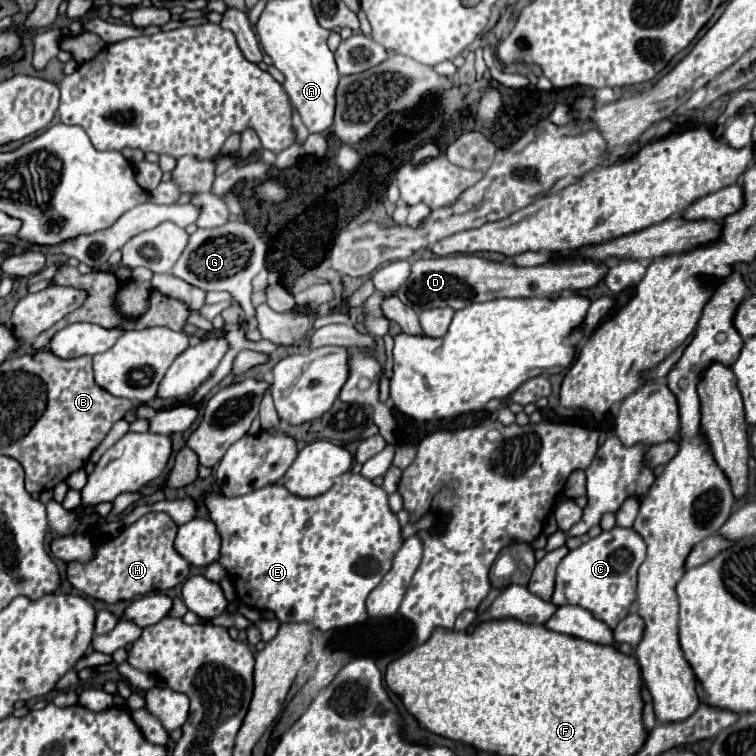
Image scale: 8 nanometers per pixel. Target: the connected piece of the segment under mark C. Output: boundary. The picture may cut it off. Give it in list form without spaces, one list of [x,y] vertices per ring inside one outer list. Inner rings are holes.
[[[615,526],[611,532],[601,532],[597,538],[581,544],[563,558],[555,578],[555,594],[551,602],[557,606],[575,604],[589,610],[595,618],[615,628],[627,614],[635,600],[637,570],[645,560],[645,542],[633,528]]]

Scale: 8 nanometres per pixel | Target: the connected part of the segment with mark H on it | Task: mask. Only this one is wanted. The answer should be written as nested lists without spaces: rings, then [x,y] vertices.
[[[149,512],[131,526],[123,528],[117,536],[97,544],[95,558],[87,562],[67,562],[67,580],[79,592],[115,604],[133,600],[151,592],[163,592],[183,584],[189,578],[189,562],[175,550],[177,524],[165,512]]]

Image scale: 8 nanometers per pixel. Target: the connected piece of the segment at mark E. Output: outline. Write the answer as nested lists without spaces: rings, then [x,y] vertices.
[[[345,472],[341,474],[333,488],[321,496],[315,496],[315,498],[299,498],[295,494],[291,494],[283,484],[271,484],[271,486],[265,486],[265,488],[259,488],[251,494],[245,494],[245,496],[237,496],[237,498],[227,498],[223,496],[221,492],[205,492],[201,496],[201,502],[205,504],[207,512],[209,512],[209,518],[217,524],[217,530],[221,534],[221,558],[219,558],[219,564],[227,570],[229,578],[233,580],[235,584],[235,590],[237,590],[237,598],[239,602],[243,602],[245,606],[251,606],[251,608],[259,608],[259,610],[269,610],[275,614],[275,618],[279,622],[297,622],[297,624],[309,624],[313,626],[315,630],[321,630],[321,632],[329,632],[329,630],[335,630],[335,628],[347,628],[347,626],[355,626],[355,624],[363,624],[369,616],[367,616],[367,606],[365,606],[365,600],[367,596],[371,594],[371,590],[383,580],[383,576],[391,570],[391,562],[393,562],[393,556],[397,554],[397,550],[401,548],[403,544],[403,536],[401,536],[401,526],[397,522],[397,514],[389,508],[389,502],[387,502],[387,492],[379,486],[375,486],[371,480],[363,478],[361,474],[353,474],[353,472]]]

